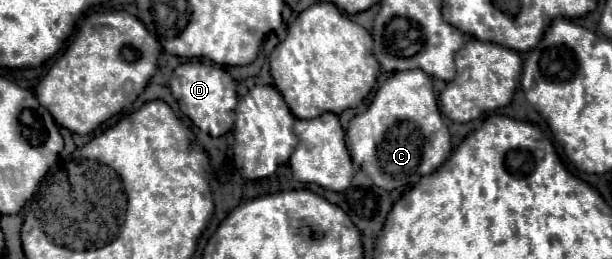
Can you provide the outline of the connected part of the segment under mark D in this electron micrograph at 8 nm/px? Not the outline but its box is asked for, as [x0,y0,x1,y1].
[170,61,238,137]

